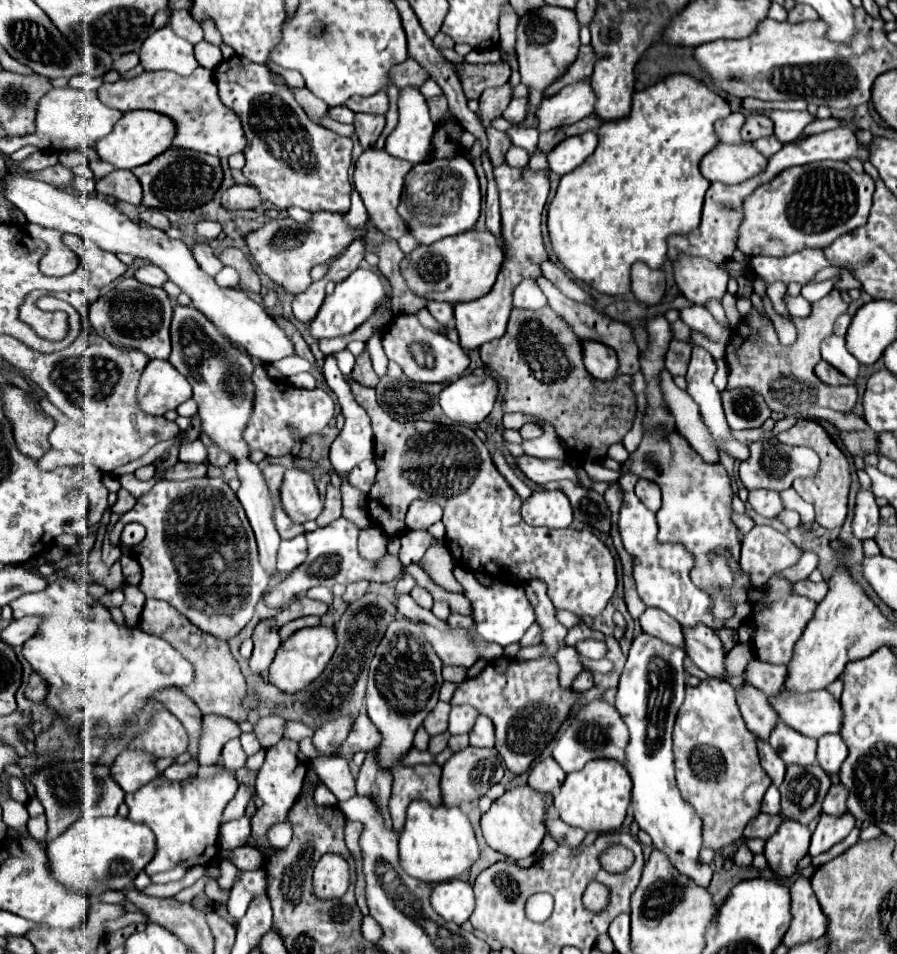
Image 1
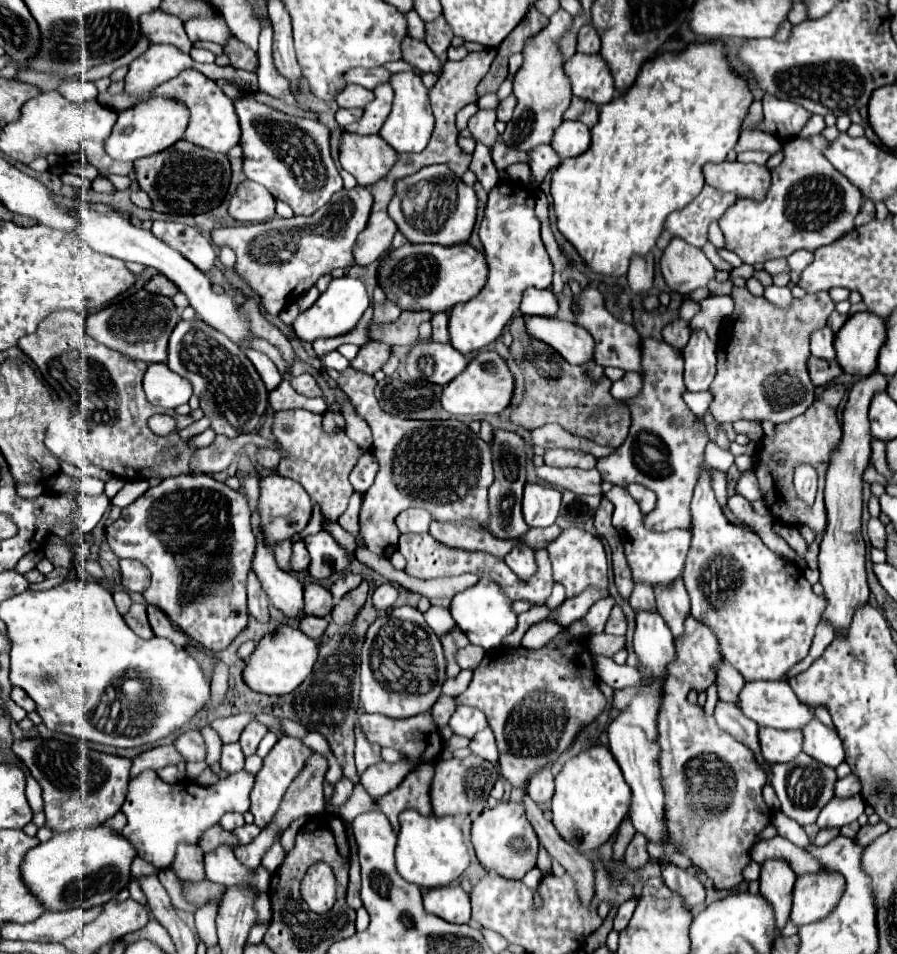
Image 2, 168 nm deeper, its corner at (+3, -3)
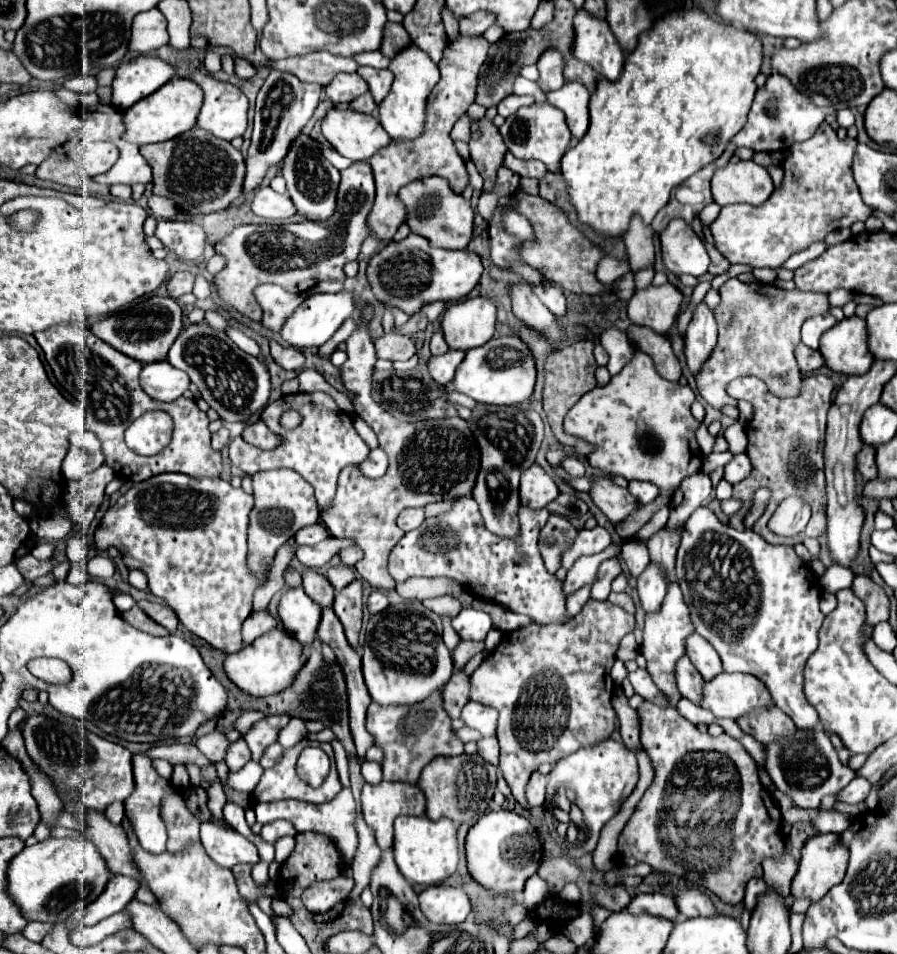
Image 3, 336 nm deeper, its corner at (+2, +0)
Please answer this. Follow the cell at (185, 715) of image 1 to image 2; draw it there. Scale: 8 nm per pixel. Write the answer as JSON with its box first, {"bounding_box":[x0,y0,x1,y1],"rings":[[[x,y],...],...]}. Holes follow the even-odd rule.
{"bounding_box":[199,726,223,764],"rings":[[[203,726],[199,732],[201,732],[201,736],[203,736],[203,740],[205,740],[205,746],[207,746],[207,758],[205,758],[205,762],[207,762],[207,764],[219,762],[221,746],[223,746],[221,738],[217,736],[217,732],[215,732],[211,726]]]}

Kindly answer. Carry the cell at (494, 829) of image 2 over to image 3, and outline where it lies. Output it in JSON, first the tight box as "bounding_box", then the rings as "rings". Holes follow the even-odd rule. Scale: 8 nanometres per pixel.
{"bounding_box":[466,811,542,895],"rings":[[[492,811],[482,815],[476,825],[468,831],[466,835],[466,863],[468,863],[468,873],[470,877],[484,887],[488,893],[492,895],[508,895],[508,893],[516,893],[524,889],[524,883],[528,877],[532,877],[542,861],[542,841],[536,833],[536,829],[532,827],[532,823],[528,819],[524,819],[522,815],[514,813],[514,811]]]}

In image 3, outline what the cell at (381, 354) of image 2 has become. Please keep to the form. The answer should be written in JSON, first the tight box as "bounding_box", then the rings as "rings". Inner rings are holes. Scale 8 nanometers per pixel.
{"bounding_box":[374,333,416,361],"rings":[[[398,333],[382,335],[380,339],[374,341],[374,345],[376,345],[376,357],[390,361],[406,361],[416,353],[414,341],[408,335]]]}

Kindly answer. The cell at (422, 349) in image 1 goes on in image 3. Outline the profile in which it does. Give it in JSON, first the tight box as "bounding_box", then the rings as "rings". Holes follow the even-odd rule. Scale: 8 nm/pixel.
{"bounding_box":[428,349,464,385],"rings":[[[450,349],[448,353],[440,355],[440,357],[432,357],[428,361],[428,369],[430,369],[430,375],[434,377],[434,381],[438,381],[440,385],[448,385],[452,383],[454,379],[454,371],[456,367],[462,363],[464,359],[464,353],[462,351],[454,351]]]}

